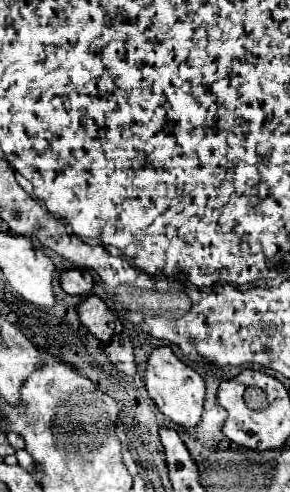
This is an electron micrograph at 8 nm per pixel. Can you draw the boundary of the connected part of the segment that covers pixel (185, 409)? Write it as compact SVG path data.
M159 347L149 355L145 371L145 387L149 391L149 397L157 403L159 411L173 423L181 427L195 427L201 421L205 401L205 381L195 369L177 359L171 347Z

